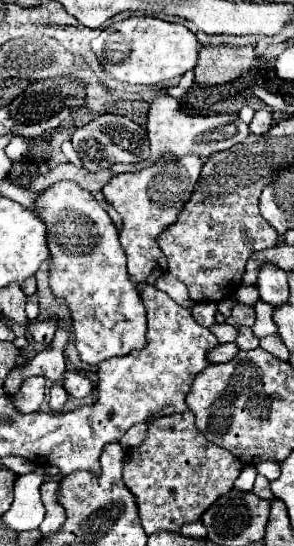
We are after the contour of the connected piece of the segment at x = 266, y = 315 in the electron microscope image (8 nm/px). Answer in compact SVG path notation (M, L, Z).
M256 302L254 306L256 312L256 320L253 325L253 332L258 336L258 338L264 338L264 336L268 336L268 334L276 334L278 332L278 328L276 328L276 324L274 324L274 320L272 320L272 312L274 312L274 306L270 306L270 304L266 304L266 302Z

